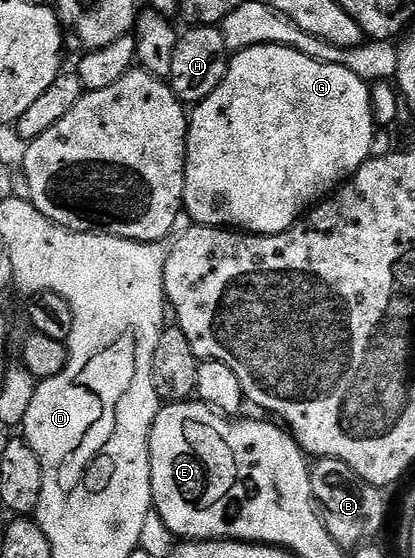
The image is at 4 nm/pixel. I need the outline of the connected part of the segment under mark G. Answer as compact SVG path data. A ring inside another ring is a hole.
M267 43L266 45L258 45L257 47L247 47L244 51L235 52L231 56L228 72L224 75L223 81L216 86L214 93L210 93L200 103L195 104L194 110L191 112L188 120L188 148L186 149L186 173L184 174L184 205L183 210L186 215L192 218L193 224L201 227L222 227L225 229L239 229L245 233L251 233L254 235L277 235L282 233L286 229L290 229L295 225L296 222L307 212L309 209L316 206L317 203L321 202L325 197L332 194L333 191L337 190L345 181L352 178L355 175L363 163L367 163L369 159L373 158L374 150L372 146L376 143L376 130L378 130L378 124L374 116L372 116L372 92L369 84L365 83L364 80L360 79L354 73L350 73L350 69L346 69L342 65L334 65L333 63L323 63L317 59L311 59L306 57L306 53L301 51L295 51L293 47L283 47L282 45L274 45L273 43Z

